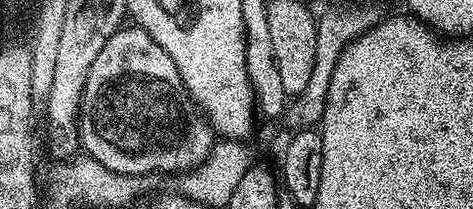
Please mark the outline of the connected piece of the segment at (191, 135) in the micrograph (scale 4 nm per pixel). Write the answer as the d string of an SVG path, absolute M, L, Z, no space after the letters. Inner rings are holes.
M122 27L103 43L103 51L95 55L87 83L81 87L79 138L82 150L94 157L103 167L116 173L177 173L184 175L202 165L213 150L215 134L204 113L189 98L189 92L175 67L175 59L136 27Z

